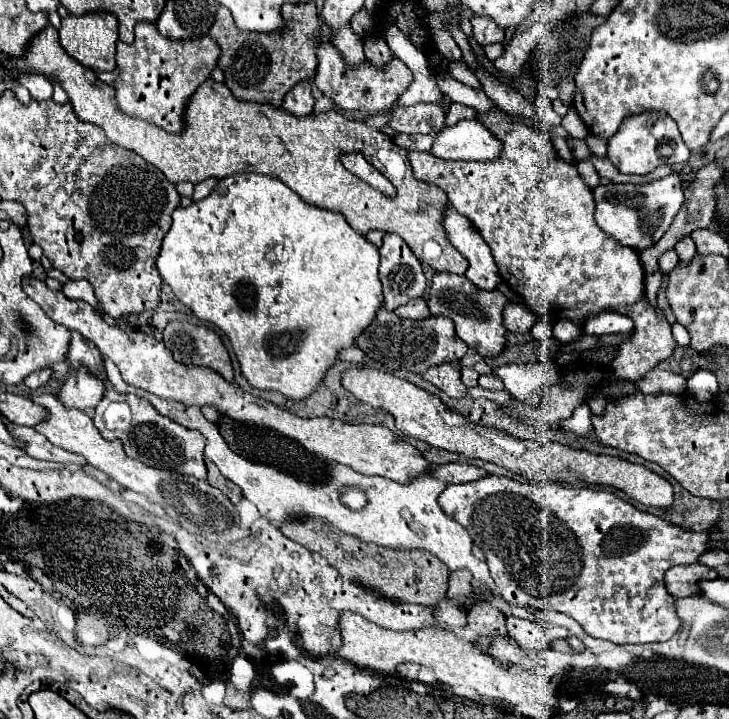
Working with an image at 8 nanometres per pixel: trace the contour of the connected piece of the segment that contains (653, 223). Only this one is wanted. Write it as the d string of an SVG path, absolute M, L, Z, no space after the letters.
M671 174L667 178L647 182L647 184L601 184L593 188L595 196L595 222L597 226L613 236L619 244L633 250L643 250L659 242L659 238L669 230L677 210L683 202L681 176Z

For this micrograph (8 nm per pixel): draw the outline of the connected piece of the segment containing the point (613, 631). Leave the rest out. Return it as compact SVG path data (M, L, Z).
M487 474L481 480L473 480L473 482L465 482L465 484L447 484L447 488L439 494L437 498L439 506L443 508L443 512L447 516L451 516L453 520L457 520L473 538L473 542L485 552L487 556L487 566L491 570L491 576L499 588L499 596L503 596L507 602L517 604L517 606L535 606L539 610L557 610L563 614L569 614L571 618L575 618L583 630L593 636L593 638L601 638L601 640L609 640L615 644L645 644L645 642L663 642L669 640L675 630L679 628L679 618L675 616L675 608L673 608L673 596L665 590L665 570L677 564L689 564L689 562L697 562L697 556L701 552L707 550L707 534L705 532L689 532L683 528L677 528L671 522L665 522L649 512L641 512L635 506L631 506L629 502L621 500L619 496L613 496L609 492L603 490L591 490L591 488L563 488L555 482L537 482L537 484L521 484L515 480L509 480L505 476L495 476L495 474Z

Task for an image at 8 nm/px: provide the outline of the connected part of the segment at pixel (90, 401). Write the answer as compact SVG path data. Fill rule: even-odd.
M85 368L69 376L63 388L57 392L57 398L65 406L79 408L83 412L91 412L99 404L101 396L103 396L103 382L91 378L91 374Z

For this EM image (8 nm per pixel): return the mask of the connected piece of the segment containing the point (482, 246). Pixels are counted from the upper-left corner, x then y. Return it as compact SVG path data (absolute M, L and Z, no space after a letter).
M451 202L447 204L443 214L443 228L447 232L449 242L469 260L469 268L465 276L475 286L483 290L493 290L497 286L499 274L497 274L495 260L491 256L491 248L481 238L477 228L465 216L461 216Z

